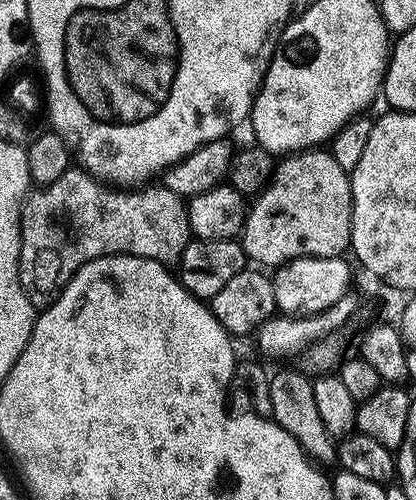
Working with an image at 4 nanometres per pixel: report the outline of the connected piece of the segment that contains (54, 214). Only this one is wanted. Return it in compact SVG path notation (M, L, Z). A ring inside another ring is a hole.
M71 167L63 175L59 175L59 179L55 179L55 183L43 185L34 188L32 192L25 198L25 204L21 206L21 250L19 251L19 279L23 291L27 295L27 299L31 299L34 310L40 311L46 309L56 297L61 294L61 289L75 275L75 271L79 267L83 267L89 261L94 261L100 257L118 257L124 253L128 253L131 257L142 257L143 259L151 259L166 267L173 267L178 264L183 255L183 251L189 245L191 234L189 232L189 210L187 208L186 198L175 195L175 191L158 187L158 189L149 189L153 187L141 187L136 191L120 191L115 187L106 187L97 181L96 178L90 176L89 173L82 171L80 168Z

